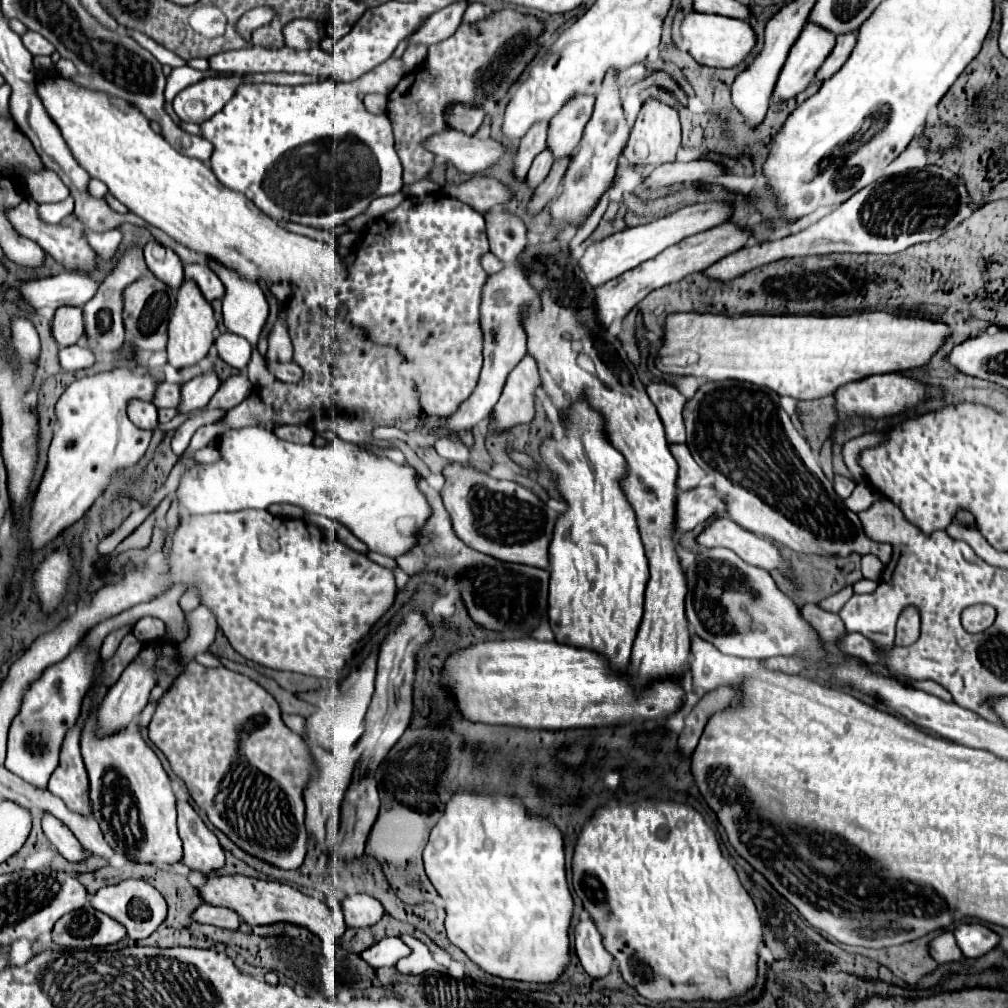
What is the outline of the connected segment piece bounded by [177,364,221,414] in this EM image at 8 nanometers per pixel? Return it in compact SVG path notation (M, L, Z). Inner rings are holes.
M211 364L211 366L207 366L207 370L203 374L185 382L185 386L181 388L183 402L177 410L183 414L183 412L203 408L213 398L213 394L219 390L219 386L221 386L221 380L217 376L217 368Z

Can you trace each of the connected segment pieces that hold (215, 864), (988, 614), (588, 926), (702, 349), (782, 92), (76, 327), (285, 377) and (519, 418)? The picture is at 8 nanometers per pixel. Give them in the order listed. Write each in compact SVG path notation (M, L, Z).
M177 800L177 828L183 840L185 866L209 876L209 872L225 864L225 854L217 836L205 826L187 800Z
M987 604L969 606L961 614L961 622L967 632L973 632L973 634L983 632L985 628L989 628L995 622L995 610L993 610L993 606L987 606Z
M579 918L575 926L575 952L585 972L593 978L607 976L613 966L613 956L605 950L603 938L591 918Z
M859 312L851 316L739 316L673 314L665 324L665 344L658 352L656 367L675 376L697 376L707 380L741 380L765 386L779 396L813 400L833 394L839 386L871 374L901 372L929 362L931 354L945 342L949 328L923 318L895 316L887 312Z
M805 24L777 78L771 104L787 102L789 98L795 98L799 92L803 92L813 82L813 76L821 62L829 56L829 50L833 50L833 42L835 34L829 30L823 30L815 24Z
M71 306L59 308L55 312L55 318L53 318L53 338L57 340L57 344L61 348L63 346L71 346L81 336L83 336L81 308L71 308Z
M295 362L291 364L267 364L267 368L275 374L277 380L281 382L291 382L291 384L297 384L297 382L303 382L305 380L305 372L301 366L297 366Z
M525 354L525 358L511 370L503 394L491 412L497 432L531 422L535 418L535 396L539 390L541 378L537 360L531 354Z

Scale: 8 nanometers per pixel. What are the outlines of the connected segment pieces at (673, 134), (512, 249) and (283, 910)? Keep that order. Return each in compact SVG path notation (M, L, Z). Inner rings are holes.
M649 100L643 104L637 116L637 122L631 130L631 138L623 150L623 156L633 166L659 166L659 164L675 162L675 154L679 146L681 146L681 124L677 112L657 100Z
M499 208L489 210L485 214L485 220L491 252L505 264L515 262L527 246L525 224L517 216L511 216Z
M225 874L225 876L205 878L205 884L201 884L197 892L201 894L205 904L229 906L231 910L239 914L243 922L253 924L253 926L263 926L263 924L273 924L273 922L293 922L311 930L321 940L335 936L335 922L331 918L329 908L321 900L315 900L283 882L249 878L243 874Z

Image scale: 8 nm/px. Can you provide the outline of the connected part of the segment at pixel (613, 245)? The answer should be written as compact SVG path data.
M717 202L685 206L685 208L669 214L669 216L663 216L663 218L657 218L657 220L649 222L649 224L641 224L641 226L635 226L635 228L615 232L615 234L603 238L599 244L589 244L585 248L585 252L577 258L577 264L583 270L585 280L593 288L597 288L597 286L621 276L623 272L639 266L641 262L655 258L667 246L673 246L673 244L681 242L687 236L693 236L697 232L703 232L703 230L709 230L713 226L723 224L729 218L729 214L731 214L731 208L725 206L725 204L717 204Z

